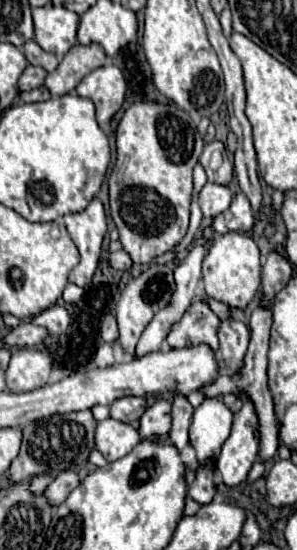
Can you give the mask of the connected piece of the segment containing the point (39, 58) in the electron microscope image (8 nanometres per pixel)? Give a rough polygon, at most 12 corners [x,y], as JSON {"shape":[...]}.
{"shape":[[27,40],[23,50],[29,64],[47,72],[59,60],[45,52],[35,40]]}

